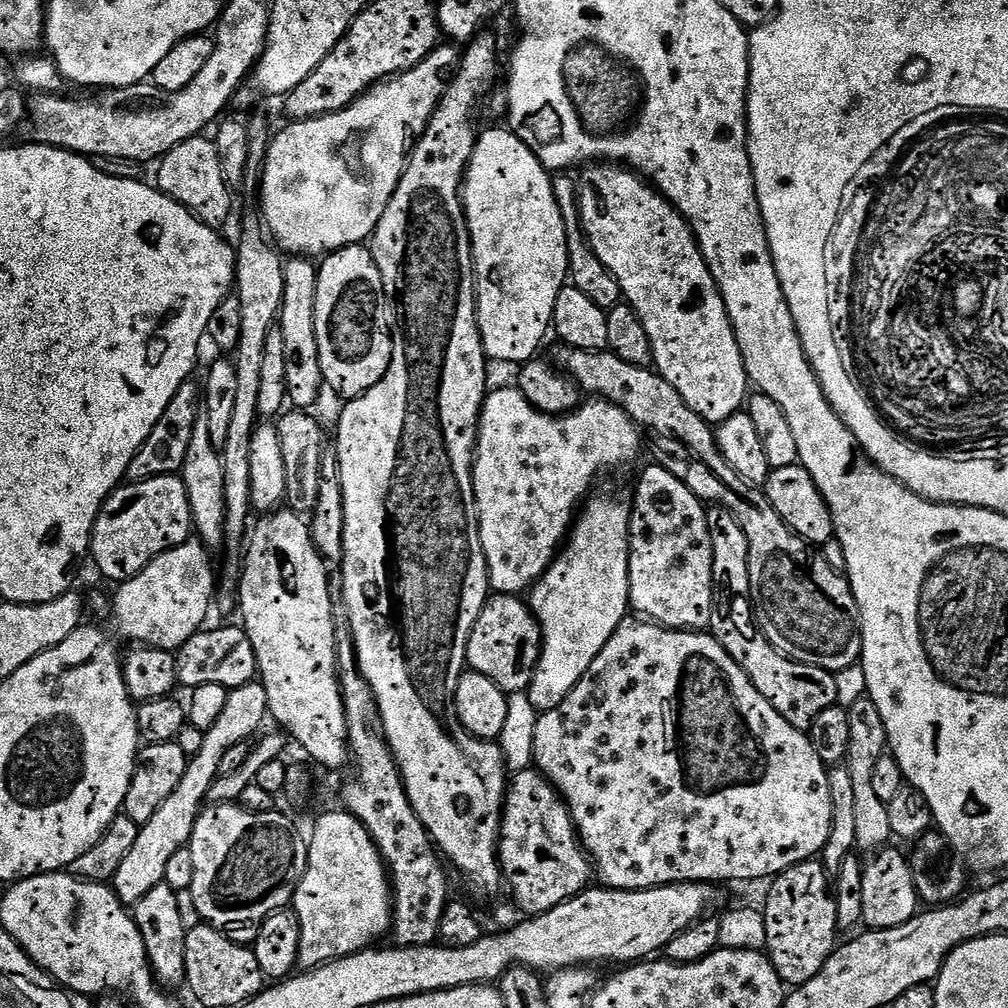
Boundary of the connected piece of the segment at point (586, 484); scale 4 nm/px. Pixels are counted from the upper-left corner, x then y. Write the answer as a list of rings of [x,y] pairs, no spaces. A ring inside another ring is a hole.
[[[515,386],[489,391],[480,409],[472,485],[482,550],[488,563],[488,583],[493,593],[524,594],[531,589],[556,559],[582,501],[593,491],[596,475],[607,468],[634,463],[640,452],[640,436],[642,440],[641,429],[628,417],[626,410],[609,400],[588,398],[565,416],[548,416],[526,402]]]

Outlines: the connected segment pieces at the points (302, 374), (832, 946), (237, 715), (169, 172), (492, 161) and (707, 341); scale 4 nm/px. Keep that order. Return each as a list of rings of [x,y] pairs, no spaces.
[[[288,258],[284,260],[284,293],[278,327],[282,330],[286,353],[286,390],[288,391],[288,404],[296,410],[311,409],[311,404],[320,396],[320,391],[325,391],[322,362],[318,358],[318,334],[314,326],[314,302],[318,294],[318,268],[308,258]]]
[[[813,858],[788,868],[768,886],[768,897],[762,903],[768,943],[766,955],[785,985],[799,986],[810,982],[838,947],[836,898],[830,874],[819,859]]]
[[[253,682],[229,691],[222,715],[218,717],[218,722],[214,722],[214,726],[206,729],[202,738],[202,750],[198,750],[198,754],[190,757],[186,774],[182,774],[182,782],[178,782],[174,794],[170,794],[166,802],[162,802],[158,814],[154,814],[150,822],[140,825],[138,842],[134,842],[134,850],[126,854],[122,866],[118,866],[118,874],[114,874],[114,878],[110,881],[112,891],[125,906],[136,904],[138,898],[144,897],[149,890],[154,890],[154,886],[164,883],[166,862],[170,862],[173,854],[178,854],[178,850],[191,841],[192,831],[205,807],[210,786],[220,775],[218,765],[222,762],[226,750],[230,750],[230,746],[251,741],[261,731],[260,723],[266,720],[267,716],[268,699],[263,684]]]
[[[199,135],[180,143],[164,157],[161,157],[156,186],[184,208],[189,209],[203,224],[220,230],[226,218],[233,213],[231,189],[222,174],[217,146],[213,139]]]
[[[507,127],[488,128],[479,133],[476,149],[468,163],[468,171],[464,173],[464,186],[462,195],[464,197],[464,213],[468,219],[468,229],[472,239],[472,261],[476,271],[476,321],[480,331],[480,341],[484,347],[484,355],[489,361],[492,360],[509,360],[513,366],[519,366],[533,359],[540,348],[540,343],[544,340],[544,335],[550,332],[554,321],[554,306],[558,302],[558,294],[569,283],[568,274],[568,235],[566,226],[562,218],[562,210],[556,201],[556,195],[552,189],[553,177],[549,169],[539,158],[534,155],[525,144],[518,139]]]
[[[600,162],[595,166],[588,166],[583,169],[584,172],[578,176],[578,203],[580,206],[580,227],[584,234],[584,239],[592,248],[592,253],[606,266],[606,270],[612,272],[612,276],[618,282],[621,297],[626,301],[629,308],[636,313],[637,318],[646,326],[646,334],[650,334],[650,346],[652,347],[652,363],[655,371],[659,372],[678,394],[682,394],[682,402],[694,410],[702,419],[708,421],[713,426],[719,426],[726,418],[730,418],[735,412],[741,411],[749,399],[750,381],[748,371],[744,365],[744,359],[740,353],[740,347],[736,341],[736,331],[732,329],[732,323],[728,317],[728,307],[724,304],[722,294],[714,282],[714,278],[708,269],[708,263],[704,261],[704,255],[700,252],[700,246],[696,243],[696,236],[692,232],[692,227],[688,225],[687,220],[673,204],[661,196],[643,176],[629,170],[624,166],[617,166],[611,162]]]

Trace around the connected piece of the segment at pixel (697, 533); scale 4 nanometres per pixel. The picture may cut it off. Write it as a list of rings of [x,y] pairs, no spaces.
[[[663,463],[652,464],[640,476],[640,485],[636,488],[636,500],[632,506],[632,533],[630,534],[630,594],[628,602],[633,613],[647,618],[649,621],[663,624],[666,628],[681,630],[704,630],[712,623],[712,540],[708,536],[708,514],[705,505],[682,481],[674,478],[670,470],[664,468]]]

